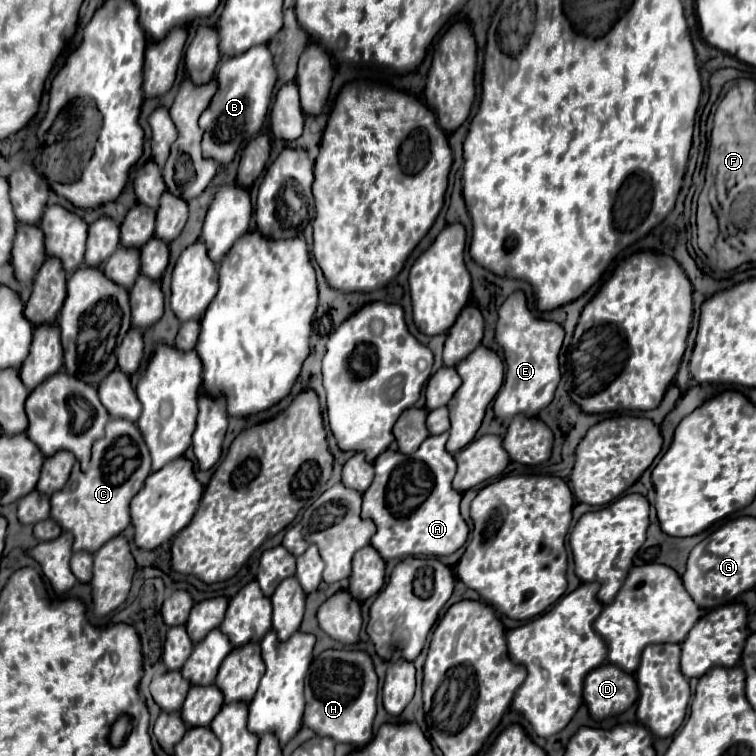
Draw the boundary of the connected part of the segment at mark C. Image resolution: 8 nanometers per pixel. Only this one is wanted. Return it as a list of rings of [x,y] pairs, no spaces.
[[[121,418],[109,420],[105,426],[105,436],[95,440],[95,444],[93,444],[89,468],[81,470],[79,464],[75,464],[67,486],[51,496],[51,518],[57,520],[63,530],[69,530],[75,536],[73,552],[85,550],[85,552],[95,554],[105,542],[109,542],[113,536],[119,536],[131,524],[129,502],[141,490],[141,486],[145,484],[149,474],[151,474],[151,456],[149,456],[147,444],[145,444],[139,428],[127,420],[121,420]]]

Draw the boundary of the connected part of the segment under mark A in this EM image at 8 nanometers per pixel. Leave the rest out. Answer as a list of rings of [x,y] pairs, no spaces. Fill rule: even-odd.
[[[447,434],[441,436],[429,436],[421,448],[409,456],[393,450],[385,450],[377,460],[375,460],[375,480],[371,488],[363,494],[363,514],[361,518],[369,518],[375,522],[377,532],[371,538],[371,546],[381,554],[383,560],[405,560],[411,556],[431,556],[431,558],[441,558],[441,556],[451,556],[457,552],[467,536],[469,528],[465,520],[461,518],[459,512],[459,502],[461,494],[451,488],[451,480],[457,470],[455,458],[447,452]]]

